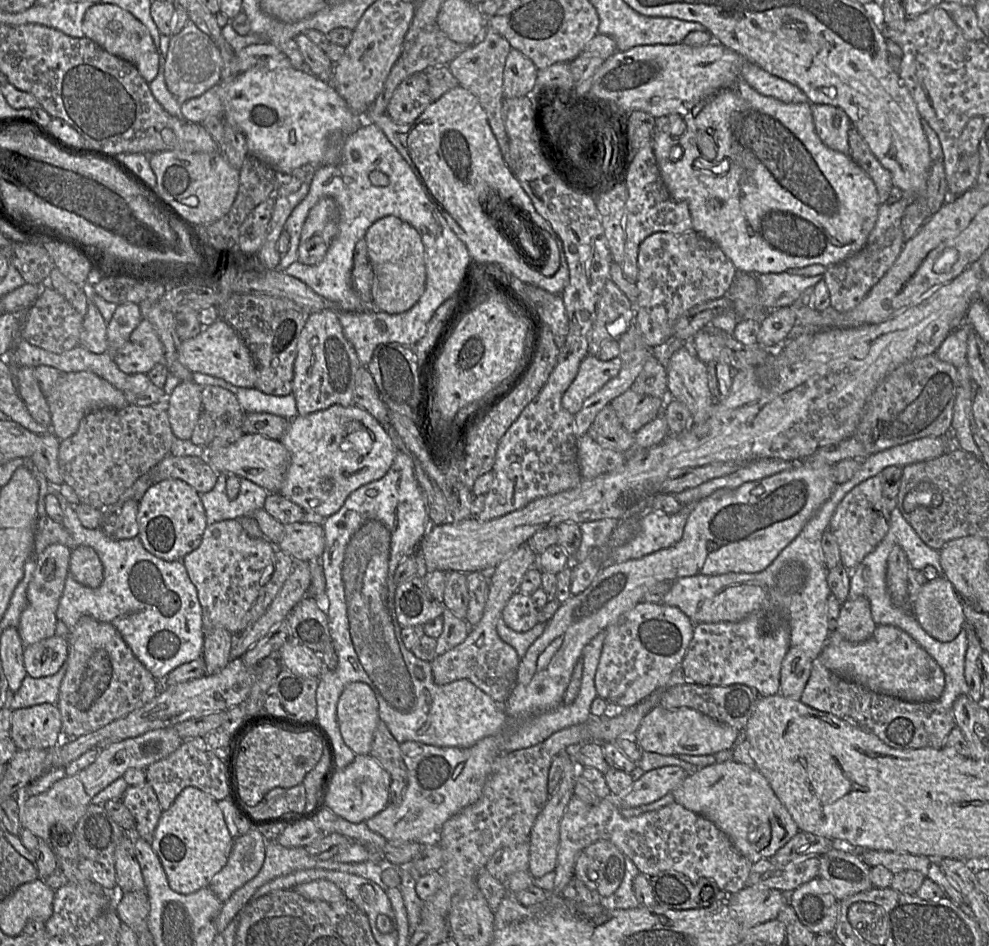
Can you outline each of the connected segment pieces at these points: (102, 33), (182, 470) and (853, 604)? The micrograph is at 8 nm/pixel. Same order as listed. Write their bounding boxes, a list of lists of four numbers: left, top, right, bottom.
[[82,3,159,83],[151,454,218,493],[835,596,876,643]]

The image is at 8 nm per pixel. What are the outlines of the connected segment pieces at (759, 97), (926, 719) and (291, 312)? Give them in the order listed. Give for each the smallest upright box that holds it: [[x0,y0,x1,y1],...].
[[652,77,880,274],[799,655,956,750],[220,293,309,396]]

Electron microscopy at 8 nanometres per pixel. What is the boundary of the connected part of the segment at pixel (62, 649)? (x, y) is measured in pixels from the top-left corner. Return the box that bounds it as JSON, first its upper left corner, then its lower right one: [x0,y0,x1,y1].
[24,635,69,678]

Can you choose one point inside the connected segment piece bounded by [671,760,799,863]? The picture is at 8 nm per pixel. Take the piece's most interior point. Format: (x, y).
(738, 799)

